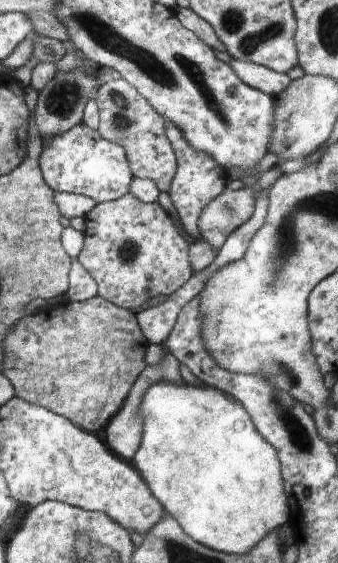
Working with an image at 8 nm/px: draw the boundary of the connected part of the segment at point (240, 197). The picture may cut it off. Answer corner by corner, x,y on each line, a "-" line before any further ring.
269,168
257,182
256,187
242,188
237,191
224,189
214,201
210,201
199,218
199,231
217,253
226,239
236,228
244,224
255,212
255,198
253,192
257,188
269,186
279,168

